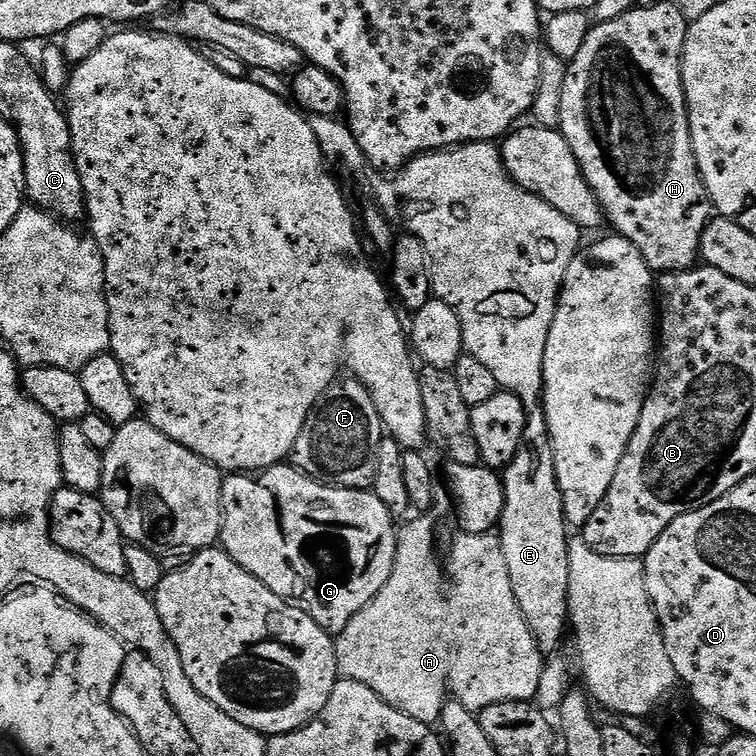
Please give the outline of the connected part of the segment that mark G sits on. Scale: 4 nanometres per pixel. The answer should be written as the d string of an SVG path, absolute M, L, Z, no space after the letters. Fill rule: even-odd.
M288 462L275 464L274 467L266 468L259 474L232 474L225 479L222 486L224 521L219 543L222 545L223 551L227 552L230 558L234 558L234 562L238 562L238 566L242 566L250 574L254 574L254 578L258 578L258 582L262 582L267 588L274 590L274 594L278 594L278 598L303 608L310 614L310 618L314 618L314 622L318 622L318 626L322 626L322 630L326 630L329 634L338 634L342 630L346 630L346 626L350 626L350 618L354 618L354 614L361 612L380 593L382 586L386 586L386 582L390 578L390 570L394 570L398 524L392 521L393 509L389 507L386 500L375 494L380 495L375 491L363 488L333 488L331 484L321 484L320 481L315 480L312 476L307 476L306 473Z

